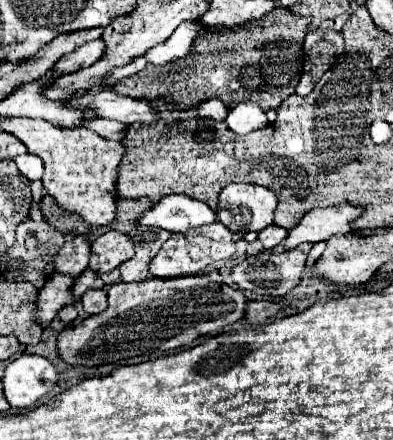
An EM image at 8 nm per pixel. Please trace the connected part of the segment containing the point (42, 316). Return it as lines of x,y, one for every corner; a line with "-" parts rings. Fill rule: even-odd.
54,273
46,285
38,293
38,313
36,319
42,327
48,327
48,323
56,317
56,313
64,305
74,305
76,297
72,295
72,283
76,277
68,273

